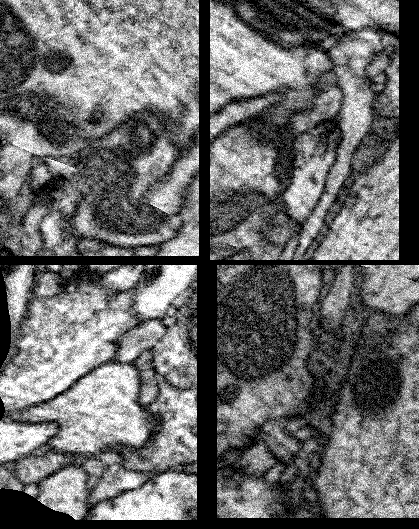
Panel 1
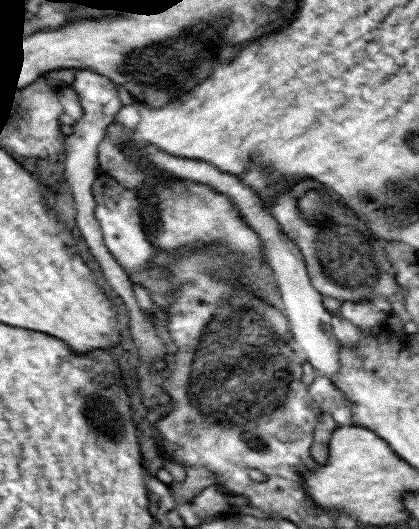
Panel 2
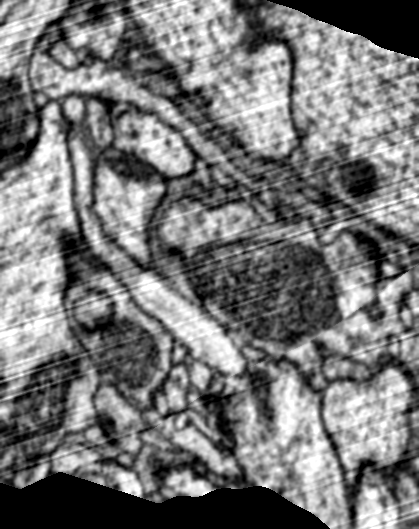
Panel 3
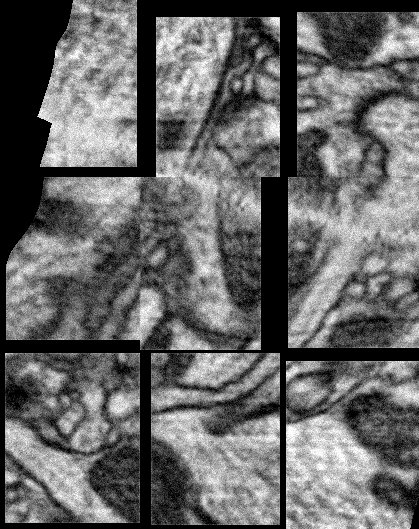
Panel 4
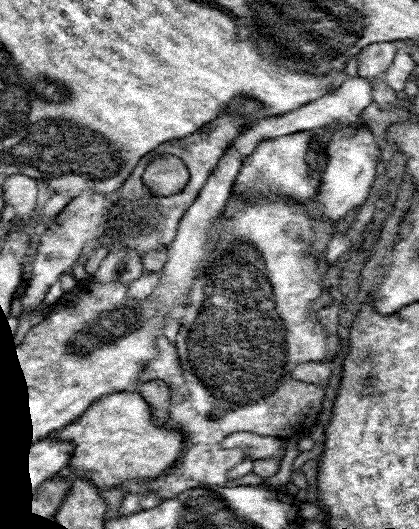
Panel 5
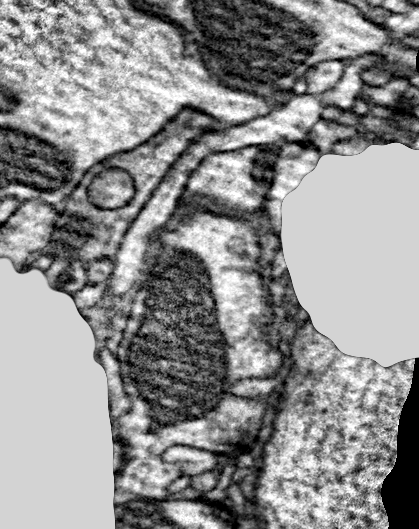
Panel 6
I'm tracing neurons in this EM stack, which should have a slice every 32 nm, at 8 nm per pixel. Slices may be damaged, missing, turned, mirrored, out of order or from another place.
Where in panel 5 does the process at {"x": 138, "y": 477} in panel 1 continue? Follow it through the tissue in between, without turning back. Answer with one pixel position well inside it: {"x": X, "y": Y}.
{"x": 133, "y": 504}

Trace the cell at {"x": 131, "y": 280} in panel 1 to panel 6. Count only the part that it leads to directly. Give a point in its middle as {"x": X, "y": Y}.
{"x": 95, "y": 293}

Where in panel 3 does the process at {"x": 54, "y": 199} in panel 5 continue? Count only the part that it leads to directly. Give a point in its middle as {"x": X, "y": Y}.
{"x": 96, "y": 435}

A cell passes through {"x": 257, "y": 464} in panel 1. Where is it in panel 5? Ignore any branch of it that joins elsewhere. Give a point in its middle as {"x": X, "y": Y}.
{"x": 266, "y": 468}

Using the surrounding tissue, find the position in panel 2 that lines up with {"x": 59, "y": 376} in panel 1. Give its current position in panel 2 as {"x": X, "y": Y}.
{"x": 408, "y": 439}

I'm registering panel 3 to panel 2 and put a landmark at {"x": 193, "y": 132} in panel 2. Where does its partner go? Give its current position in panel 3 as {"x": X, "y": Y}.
{"x": 50, "y": 177}

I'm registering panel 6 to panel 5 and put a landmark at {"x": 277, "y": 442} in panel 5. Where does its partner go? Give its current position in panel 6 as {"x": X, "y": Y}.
{"x": 216, "y": 457}

